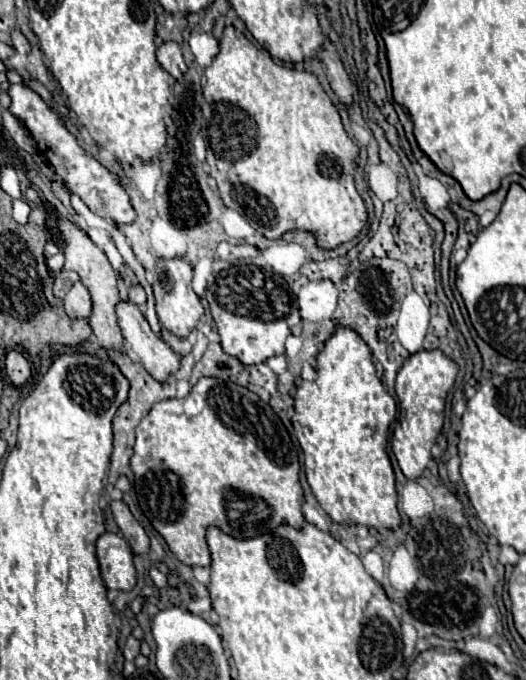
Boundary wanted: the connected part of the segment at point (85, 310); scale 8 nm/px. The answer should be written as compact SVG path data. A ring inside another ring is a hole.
M75 282L65 296L67 316L73 318L73 320L89 318L91 316L91 306L93 304L91 304L91 298L89 298L89 290L81 282Z

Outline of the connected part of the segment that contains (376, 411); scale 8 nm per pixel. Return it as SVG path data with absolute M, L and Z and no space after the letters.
M337 326L337 332L325 342L317 356L317 380L303 382L295 394L295 416L293 428L295 436L305 454L305 476L307 482L321 504L321 508L331 516L333 522L341 526L359 524L365 528L399 528L401 516L397 512L397 492L395 474L391 460L387 456L389 426L395 420L397 406L395 400L385 390L377 376L373 356L369 346L349 328Z

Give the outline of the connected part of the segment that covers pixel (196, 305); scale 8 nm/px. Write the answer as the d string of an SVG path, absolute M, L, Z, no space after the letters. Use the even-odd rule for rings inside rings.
M173 258L173 260L159 260L155 268L155 280L153 280L153 292L155 292L155 306L157 306L157 316L159 322L165 330L179 338L187 338L189 332L195 330L199 318L203 316L203 306L199 296L191 288L191 278L193 270L191 264L183 258Z

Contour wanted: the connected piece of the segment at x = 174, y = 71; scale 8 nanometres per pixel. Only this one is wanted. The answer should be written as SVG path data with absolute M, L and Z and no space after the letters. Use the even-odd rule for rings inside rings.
M165 42L157 48L157 60L159 64L175 78L179 80L185 72L187 72L187 64L183 60L183 54L181 54L181 48L177 42Z

